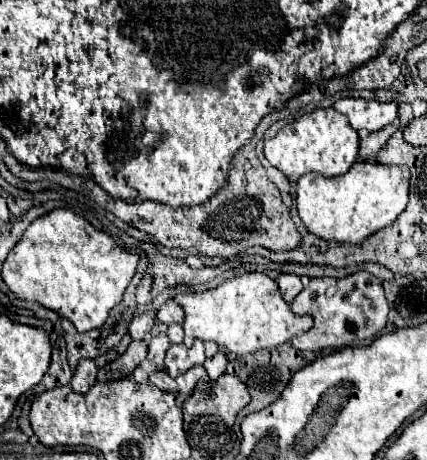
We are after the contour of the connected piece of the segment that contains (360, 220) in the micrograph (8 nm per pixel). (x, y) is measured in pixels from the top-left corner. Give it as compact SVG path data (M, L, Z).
M356 160L350 170L336 178L310 172L296 184L298 214L306 228L324 240L358 244L380 228L392 224L408 204L410 168Z

